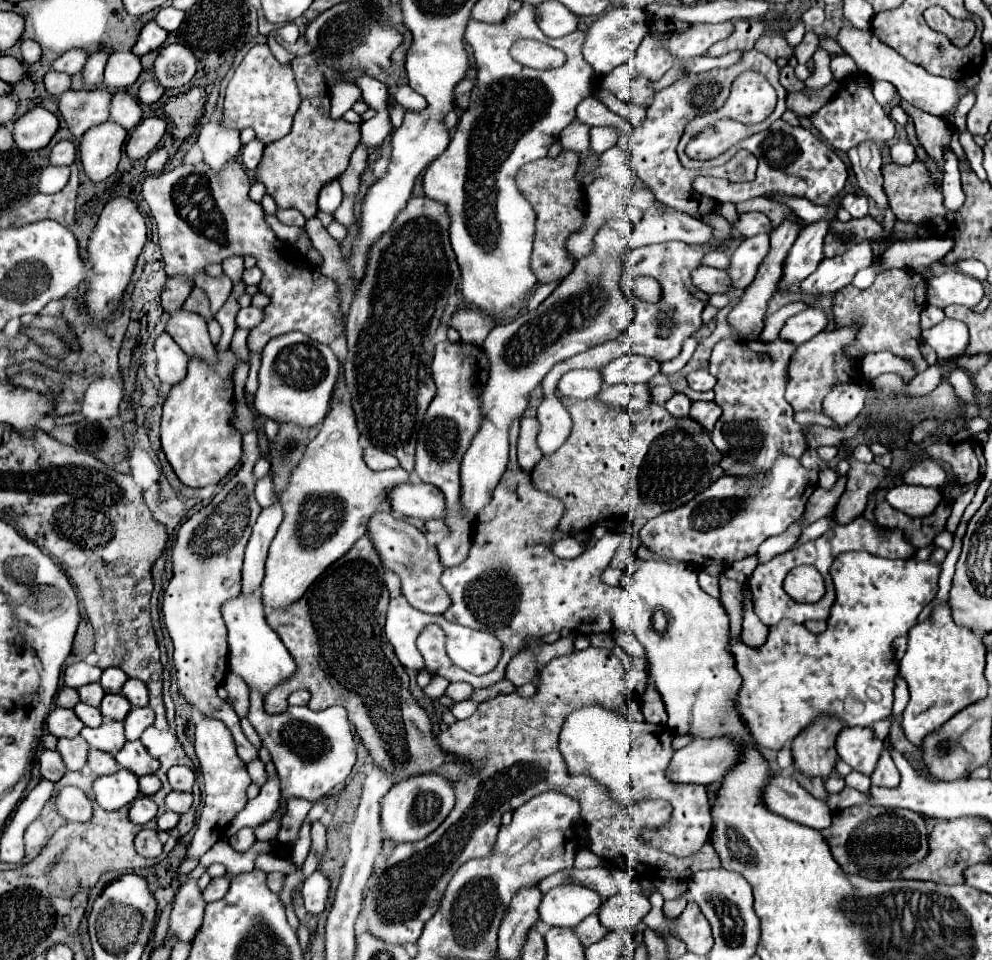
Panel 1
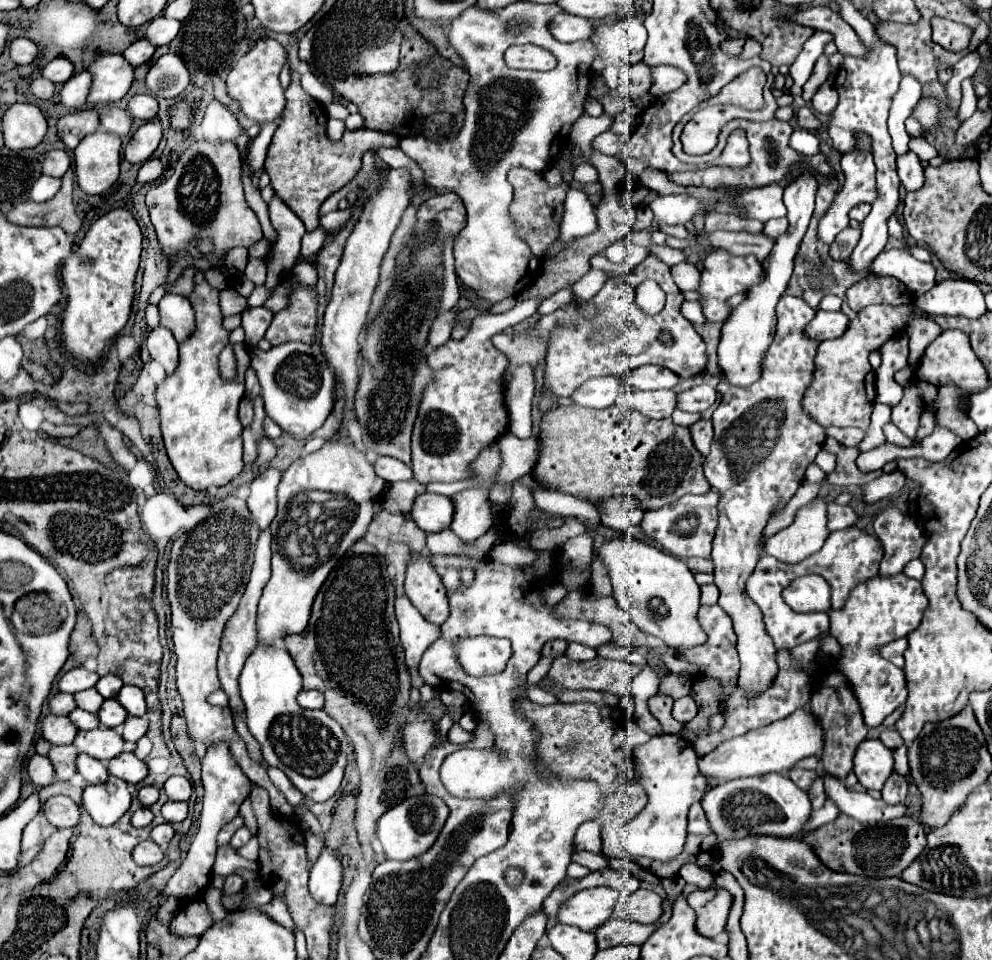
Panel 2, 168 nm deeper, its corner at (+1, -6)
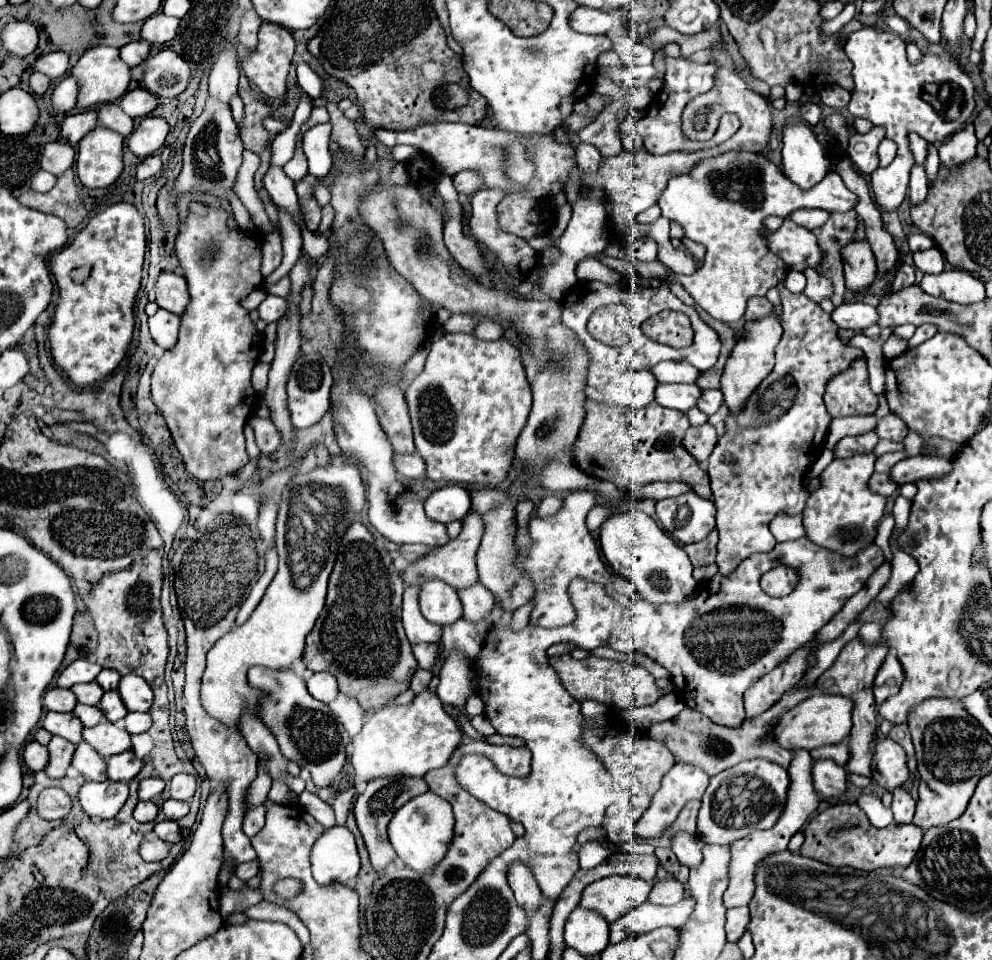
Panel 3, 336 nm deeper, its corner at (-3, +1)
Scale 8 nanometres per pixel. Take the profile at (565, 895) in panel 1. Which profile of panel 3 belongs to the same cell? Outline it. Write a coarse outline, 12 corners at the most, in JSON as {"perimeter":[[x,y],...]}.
{"perimeter":[[630,875],[594,881],[580,907],[612,923],[646,903],[652,883]]}

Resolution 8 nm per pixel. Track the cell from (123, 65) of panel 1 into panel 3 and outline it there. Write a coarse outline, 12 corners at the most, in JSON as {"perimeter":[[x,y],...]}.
{"perimeter":[[116,47],[88,49],[70,75],[78,107],[116,101],[130,67]]}

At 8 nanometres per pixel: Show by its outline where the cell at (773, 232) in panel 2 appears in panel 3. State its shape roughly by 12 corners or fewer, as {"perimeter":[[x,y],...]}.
{"perimeter":[[798,209],[790,217],[806,229],[828,221],[830,211]]}

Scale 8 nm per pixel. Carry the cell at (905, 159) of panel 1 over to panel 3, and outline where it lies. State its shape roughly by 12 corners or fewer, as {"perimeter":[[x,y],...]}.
{"perimeter":[[914,165],[908,195],[910,207],[928,195],[924,167]]}

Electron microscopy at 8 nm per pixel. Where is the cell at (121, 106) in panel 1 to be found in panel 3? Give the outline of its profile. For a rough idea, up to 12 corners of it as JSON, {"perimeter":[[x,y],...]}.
{"perimeter":[[118,103],[98,109],[98,123],[128,137],[134,127]]}

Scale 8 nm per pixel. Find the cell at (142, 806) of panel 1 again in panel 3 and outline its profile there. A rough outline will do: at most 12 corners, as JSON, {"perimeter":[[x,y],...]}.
{"perimeter":[[138,801],[134,819],[154,821],[158,807],[154,801]]}

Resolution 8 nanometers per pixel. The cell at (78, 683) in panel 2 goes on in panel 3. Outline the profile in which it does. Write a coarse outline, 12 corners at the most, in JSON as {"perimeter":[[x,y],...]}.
{"perimeter":[[76,659],[58,677],[58,687],[90,683],[98,663]]}

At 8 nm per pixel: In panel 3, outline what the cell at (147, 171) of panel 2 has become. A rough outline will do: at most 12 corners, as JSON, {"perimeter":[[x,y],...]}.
{"perimeter":[[150,155],[138,165],[136,179],[144,181],[160,171],[158,155]]}

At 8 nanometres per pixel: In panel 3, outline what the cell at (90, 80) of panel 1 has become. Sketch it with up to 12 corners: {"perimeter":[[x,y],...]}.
{"perimeter":[[66,77],[52,91],[52,105],[66,113],[76,107],[78,83]]}

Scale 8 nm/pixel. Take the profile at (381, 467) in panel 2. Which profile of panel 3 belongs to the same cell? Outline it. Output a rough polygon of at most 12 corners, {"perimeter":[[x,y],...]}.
{"perimeter":[[418,453],[396,455],[398,473],[424,477],[426,465]]}

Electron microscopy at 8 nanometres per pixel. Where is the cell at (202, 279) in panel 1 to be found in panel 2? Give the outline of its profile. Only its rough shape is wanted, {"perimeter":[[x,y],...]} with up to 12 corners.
{"perimeter":[[222,290],[222,316],[242,314],[246,298],[236,290]]}

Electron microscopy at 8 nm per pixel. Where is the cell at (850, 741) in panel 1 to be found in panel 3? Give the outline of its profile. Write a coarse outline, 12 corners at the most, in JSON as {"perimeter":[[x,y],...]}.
{"perimeter":[[882,739],[874,751],[874,779],[886,791],[910,777],[904,749]]}

